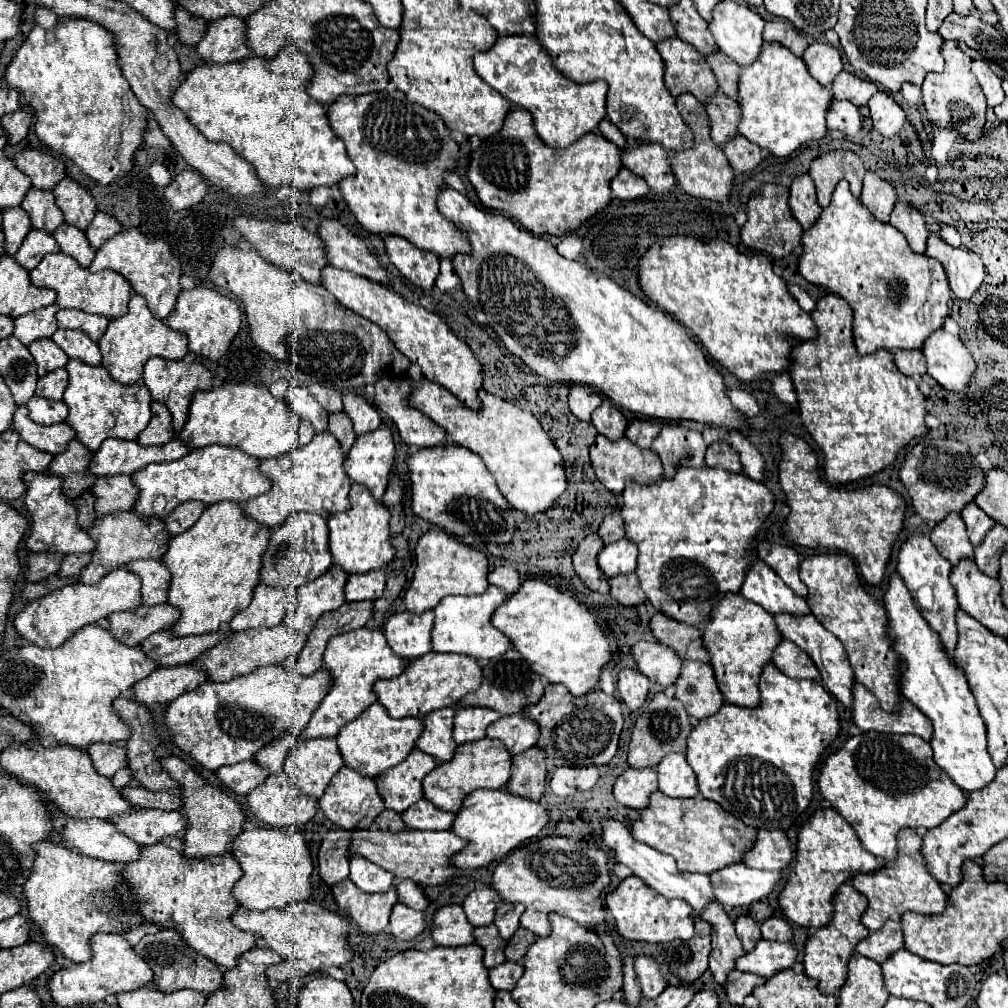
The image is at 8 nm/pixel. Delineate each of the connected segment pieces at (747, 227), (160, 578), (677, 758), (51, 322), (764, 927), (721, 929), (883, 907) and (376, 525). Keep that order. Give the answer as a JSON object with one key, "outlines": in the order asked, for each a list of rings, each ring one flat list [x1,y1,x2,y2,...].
{"outlines":[[[766,183,762,185,748,201,746,205,746,223,740,229,740,237,742,243,754,251,762,251,762,253,770,253,774,257,784,257,792,251,792,247,800,245,800,235,802,235,802,227,800,223,794,219,792,211,788,209,788,189,782,185,774,185,774,183]],[[138,559,134,563,128,563,126,567,134,575,138,575,140,581,142,581,140,597,142,597,144,605,166,603,170,571,160,561,156,561,156,559]],[[670,753,656,767,658,789,668,797,696,797,696,775,686,763,684,753]],[[48,305,42,309,36,309,32,313,26,313,18,319,14,319,14,337,20,339,24,345,30,345,36,339,52,337,52,333,58,329,56,325,56,305]],[[770,917,770,919,762,921,760,931,762,931,762,937,770,939,770,941,790,941,792,939,790,923,780,917]],[[714,901,698,919,706,919,712,925,712,953,710,953,710,971,718,983,726,981,726,975,734,969,734,959,744,955,742,943,734,933,734,923,724,911,724,907]],[[904,827,904,831,898,831,898,855,894,861,886,861,880,869,872,873,858,873,850,879,852,887,868,899,868,909,862,915,862,923,870,931,880,929,886,919,900,919,904,911,914,911,922,915,936,915,944,911,946,893,942,891,940,883,926,871,924,857,920,855,920,845,922,839,918,831]],[[352,483,348,499,352,505,348,511,334,513,328,517,330,553,334,565,340,565,348,575,386,567,394,559,394,547,390,545,390,529,388,529,390,519,388,509,380,501,374,501,370,491,358,483]]]}

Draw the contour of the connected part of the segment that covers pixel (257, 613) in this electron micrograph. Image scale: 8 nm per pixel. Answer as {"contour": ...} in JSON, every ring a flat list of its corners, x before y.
{"contour":[[260,583,254,589,250,605,236,613,230,621,232,631,246,631,256,627,274,627,284,621,290,607,296,605,296,589,274,589]]}

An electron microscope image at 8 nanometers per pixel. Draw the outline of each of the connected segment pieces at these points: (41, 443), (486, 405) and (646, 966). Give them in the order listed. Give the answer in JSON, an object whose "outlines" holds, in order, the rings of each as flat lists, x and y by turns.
{"outlines":[[[20,405,14,413,12,419,12,429,20,435,20,439,24,439,26,443,30,443,32,447,58,455,66,449,68,441,74,439,74,431,70,425,66,423,58,423,58,425,38,425,28,417,26,405]],[[408,377,408,381,412,385,408,403,412,403,412,407,422,411,424,415,432,417,434,423,438,423,446,431,452,443,480,455,486,463,486,469,494,475,500,493,506,497,506,501,510,501,514,509,528,515,546,511,566,491,562,457,530,411,524,411,500,397,494,397,484,389,478,391,482,407,474,411,464,407,458,399,454,399,450,391,438,387,438,383,426,377,422,377,420,381]],[[644,955,636,957,634,971,636,971,636,979,642,987,642,995,646,999,656,999,666,989,666,981,652,957,644,957]]]}

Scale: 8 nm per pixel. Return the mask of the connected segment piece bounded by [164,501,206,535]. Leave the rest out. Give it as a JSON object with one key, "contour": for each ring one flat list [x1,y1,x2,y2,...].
{"contour":[[188,501,188,503,182,503,180,507,176,507,166,519,164,519,164,525,168,529,170,535,178,535,186,529,190,529,198,517,202,515,204,511,204,503,198,503,198,501]]}

